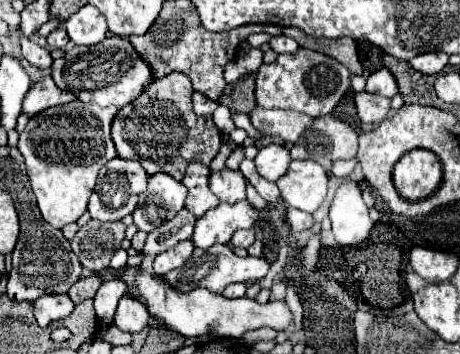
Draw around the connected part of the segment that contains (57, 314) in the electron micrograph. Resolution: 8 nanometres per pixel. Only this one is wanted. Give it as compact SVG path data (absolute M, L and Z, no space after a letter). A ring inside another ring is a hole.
M42 295L32 301L32 307L38 325L48 327L50 323L68 317L74 311L74 301L68 295Z

